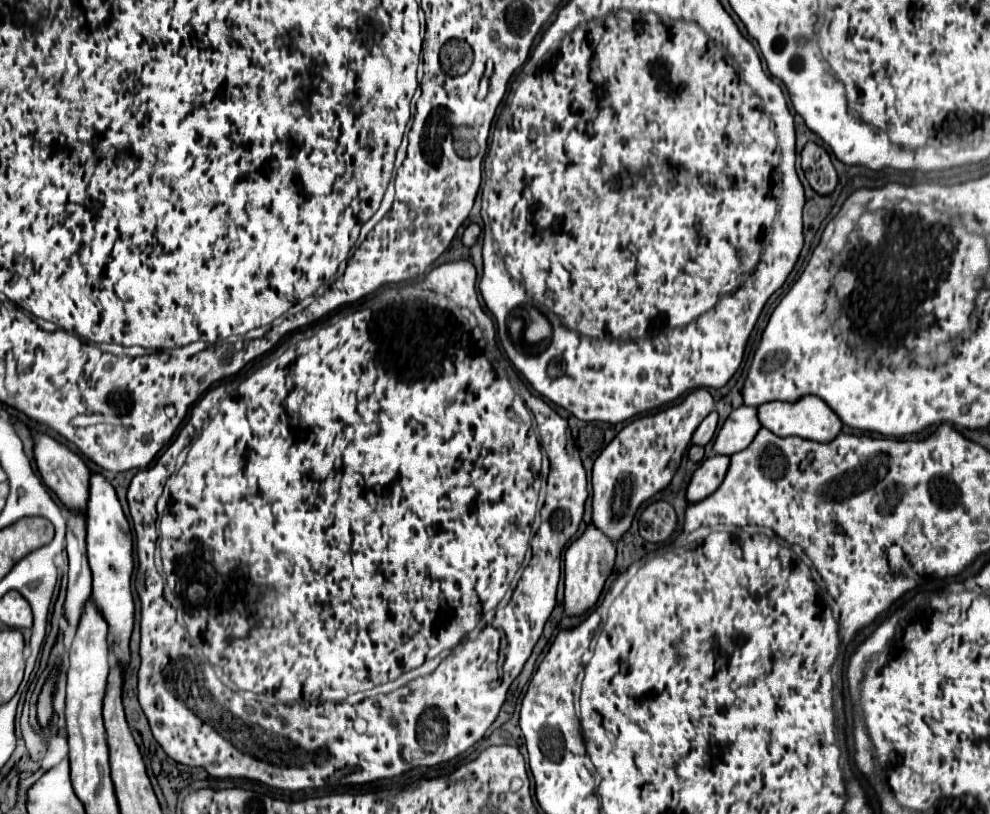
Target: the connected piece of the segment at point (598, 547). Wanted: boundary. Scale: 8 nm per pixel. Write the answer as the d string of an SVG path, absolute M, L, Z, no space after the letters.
M588 524L584 534L578 540L574 540L568 546L566 554L564 554L564 578L566 578L564 580L564 584L566 584L564 602L566 602L566 614L580 616L580 614L584 614L588 608L592 608L598 602L600 592L604 588L604 582L608 578L608 574L604 574L600 570L602 556L606 556L608 562L612 564L614 558L616 558L616 544L602 530L598 530L594 524Z

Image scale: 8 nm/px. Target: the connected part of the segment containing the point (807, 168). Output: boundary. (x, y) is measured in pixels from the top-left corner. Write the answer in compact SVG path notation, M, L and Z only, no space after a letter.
M808 142L804 146L800 158L802 158L804 176L810 182L810 186L818 194L830 194L838 182L830 154L822 146L818 146L816 142Z

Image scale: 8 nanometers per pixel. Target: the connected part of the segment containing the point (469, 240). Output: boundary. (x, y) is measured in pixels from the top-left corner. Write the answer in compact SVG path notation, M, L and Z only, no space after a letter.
M470 224L470 226L464 230L462 242L464 242L466 246L474 246L476 240L478 240L478 236L480 236L480 232L482 232L482 228L480 228L478 224Z

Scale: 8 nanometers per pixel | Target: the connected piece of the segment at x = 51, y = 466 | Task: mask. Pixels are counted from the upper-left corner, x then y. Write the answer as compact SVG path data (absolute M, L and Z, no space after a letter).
M46 434L36 440L34 456L36 456L36 464L38 464L38 470L40 470L40 476L42 476L44 484L62 500L62 504L68 510L86 516L88 496L90 496L90 488L88 488L90 470L86 468L82 458L78 454L74 454L72 450L68 450L64 444L58 444L54 438L46 436Z

